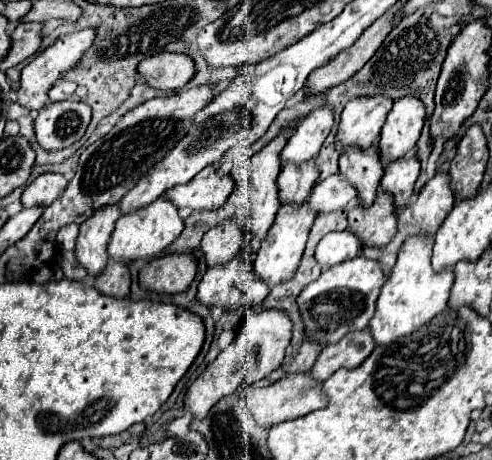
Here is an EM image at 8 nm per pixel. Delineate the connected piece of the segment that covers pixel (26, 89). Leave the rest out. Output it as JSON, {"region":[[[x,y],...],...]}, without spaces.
{"region":[[[87,28],[81,32],[61,36],[53,46],[39,52],[21,72],[21,88],[17,92],[17,102],[31,110],[41,110],[49,102],[47,92],[53,88],[53,84],[57,80],[61,80],[69,70],[73,70],[73,66],[77,66],[77,62],[81,62],[85,50],[89,50],[89,46],[93,46],[93,38],[95,38],[95,30]]]}

